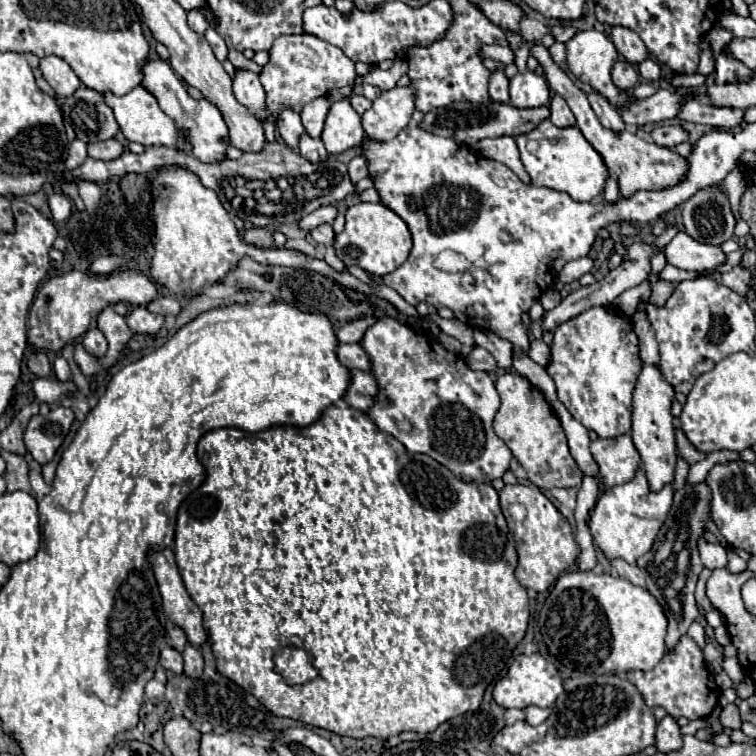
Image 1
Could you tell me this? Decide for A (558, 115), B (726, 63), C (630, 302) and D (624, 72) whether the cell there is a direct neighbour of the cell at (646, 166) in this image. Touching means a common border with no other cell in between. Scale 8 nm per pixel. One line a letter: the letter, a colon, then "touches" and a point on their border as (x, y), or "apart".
A: touches (568, 106)
B: apart
C: apart
D: apart

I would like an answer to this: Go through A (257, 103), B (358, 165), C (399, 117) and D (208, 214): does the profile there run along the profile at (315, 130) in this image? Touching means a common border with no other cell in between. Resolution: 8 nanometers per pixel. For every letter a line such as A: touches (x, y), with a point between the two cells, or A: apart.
A: apart
B: apart
C: apart
D: apart

